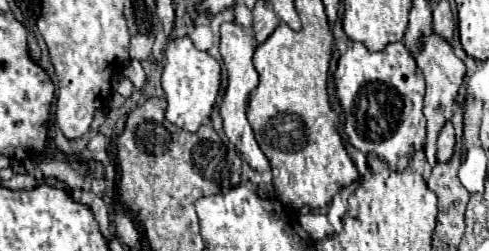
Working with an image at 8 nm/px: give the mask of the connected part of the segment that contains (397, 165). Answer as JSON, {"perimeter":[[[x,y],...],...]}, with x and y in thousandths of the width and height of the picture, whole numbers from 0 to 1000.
{"perimeter":[[[722,167],[689,247],[681,343],[706,454],[710,574],[742,614],[775,622],[804,685],[832,677],[849,606],[869,590],[869,462],[861,446],[869,311],[828,175],[804,167],[779,207],[755,207],[738,167]]]}

